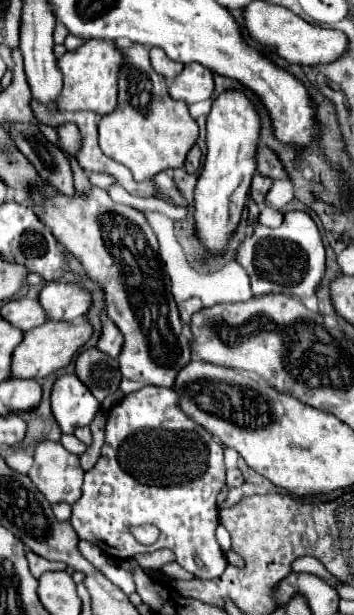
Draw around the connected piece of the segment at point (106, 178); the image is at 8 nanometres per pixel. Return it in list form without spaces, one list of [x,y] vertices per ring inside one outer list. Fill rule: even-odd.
[[[87,172],[87,177],[93,186],[107,189],[116,183],[113,176],[103,173]]]

